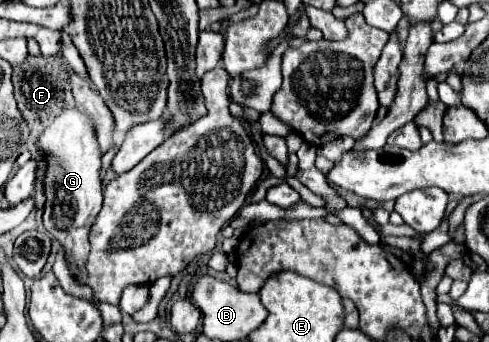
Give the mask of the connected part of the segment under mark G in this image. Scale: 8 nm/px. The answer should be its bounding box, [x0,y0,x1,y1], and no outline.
[37,109,103,281]

